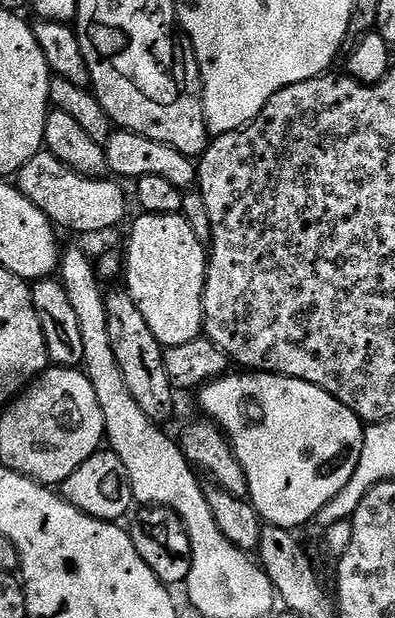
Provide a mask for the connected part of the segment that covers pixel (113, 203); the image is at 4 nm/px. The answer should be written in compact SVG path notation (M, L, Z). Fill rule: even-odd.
M41 149L37 155L30 157L26 165L18 172L18 186L20 192L29 199L38 209L42 209L44 216L57 228L65 227L68 231L77 231L80 235L96 235L99 231L108 231L116 227L124 219L124 210L128 203L124 200L124 191L111 178L87 179L78 173L74 173L62 161L58 161L51 153Z

